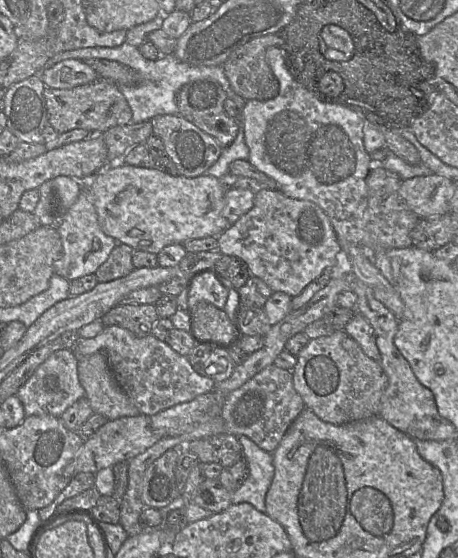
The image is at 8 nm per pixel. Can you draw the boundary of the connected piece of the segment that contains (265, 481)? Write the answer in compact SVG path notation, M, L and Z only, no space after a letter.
M245 435L237 436L243 447L244 460L249 467L249 475L244 483L231 492L231 503L248 502L258 511L266 512L266 494L272 483L275 467L273 453L262 450Z

